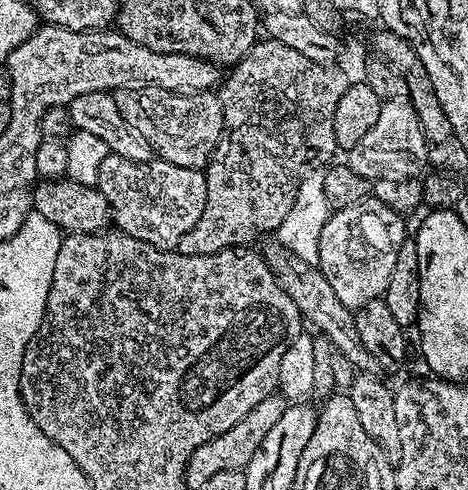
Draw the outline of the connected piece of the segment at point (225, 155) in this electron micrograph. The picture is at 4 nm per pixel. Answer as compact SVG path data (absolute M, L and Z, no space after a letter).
M266 37L255 43L244 58L233 64L231 71L234 72L227 79L225 76L221 80L220 90L217 92L217 97L222 103L222 138L218 140L218 148L214 150L214 154L204 171L206 177L204 213L200 217L200 221L196 221L194 228L188 233L184 233L184 237L180 237L176 250L182 255L220 253L227 251L230 247L249 244L251 242L249 239L254 239L257 235L266 235L269 231L270 234L277 232L278 226L284 221L284 217L288 217L288 213L296 201L296 193L302 182L305 181L306 176L311 171L329 164L333 160L330 158L336 153L339 154L340 151L336 141L336 105L340 101L340 97L344 97L344 89L350 87L352 79L351 76L346 76L338 68L338 65L310 61L308 57L304 57L304 53L296 53L296 49L288 49L288 45L280 45L280 41Z

